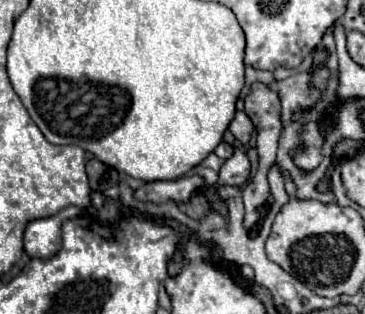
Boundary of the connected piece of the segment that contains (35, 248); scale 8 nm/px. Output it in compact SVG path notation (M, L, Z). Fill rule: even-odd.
M65 207L53 217L35 219L25 229L25 251L29 257L47 259L61 249L61 225L67 219L77 217L81 211L77 207Z

